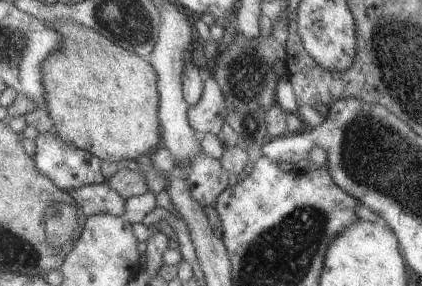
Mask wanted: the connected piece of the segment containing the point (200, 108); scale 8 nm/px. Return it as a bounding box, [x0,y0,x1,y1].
[187,75,225,136]

